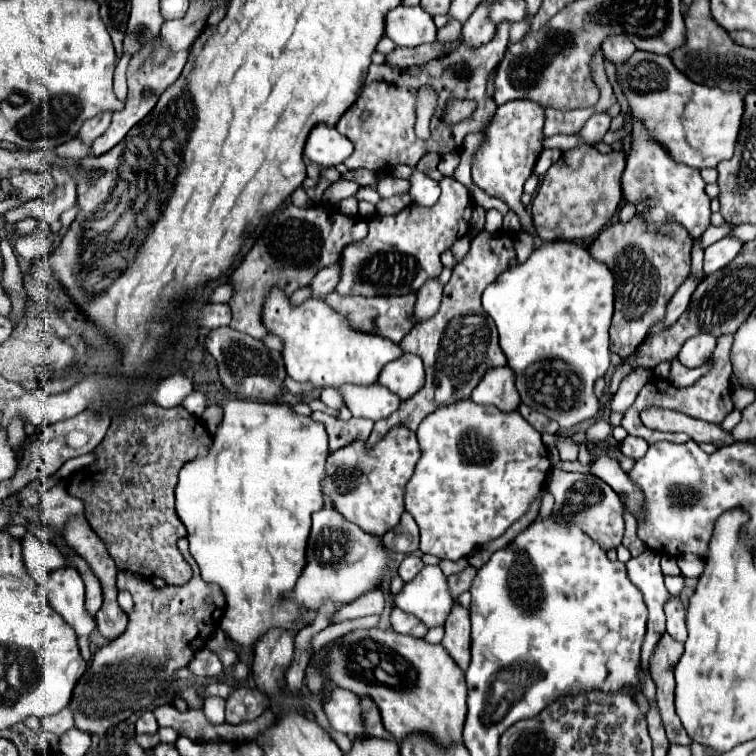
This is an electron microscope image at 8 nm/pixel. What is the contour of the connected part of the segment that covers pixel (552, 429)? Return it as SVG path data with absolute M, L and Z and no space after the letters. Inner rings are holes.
M519 404L519 414L537 430L537 432L541 432L541 434L557 434L559 432L559 424L557 422L549 422L549 418L547 416L541 416L539 412L535 412L535 410L531 410L531 408L527 408L525 404Z

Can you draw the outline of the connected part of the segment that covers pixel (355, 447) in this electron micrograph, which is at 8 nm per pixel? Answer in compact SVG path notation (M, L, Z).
M391 428L391 432L373 446L373 450L367 450L363 442L353 442L341 450L337 450L335 454L331 454L327 458L327 478L323 484L323 494L325 494L325 502L333 502L335 508L349 520L359 524L365 532L383 536L385 532L389 532L391 528L395 528L399 524L399 518L403 514L403 492L405 492L405 484L409 482L409 478L413 476L415 464L419 460L419 444L415 438L415 432L407 430L407 428Z

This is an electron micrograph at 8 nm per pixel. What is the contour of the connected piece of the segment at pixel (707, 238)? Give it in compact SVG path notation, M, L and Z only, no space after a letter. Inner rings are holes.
M727 222L721 224L721 226L709 226L709 228L705 230L705 234L701 236L701 244L703 244L703 248L711 246L713 242L721 240L723 236L729 236L733 228L735 228L735 226L733 226L733 224L727 224Z

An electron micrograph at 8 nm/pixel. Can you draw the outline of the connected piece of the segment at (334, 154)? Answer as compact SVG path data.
M323 124L311 130L305 144L305 156L321 168L335 167L343 163L351 152L353 144L335 128L327 128Z

